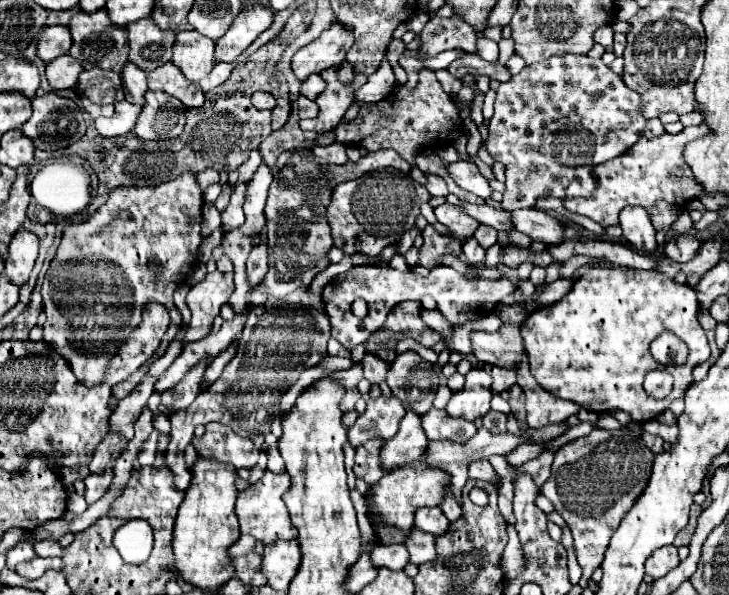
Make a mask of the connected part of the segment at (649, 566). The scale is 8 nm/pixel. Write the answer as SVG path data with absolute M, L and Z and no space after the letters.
M674 545L657 549L645 562L645 572L654 579L664 577L668 571L672 571L676 565L680 565L678 549Z

